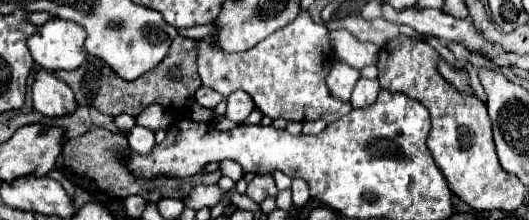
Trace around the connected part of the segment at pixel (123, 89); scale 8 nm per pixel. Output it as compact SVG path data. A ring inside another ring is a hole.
M178 35L170 47L170 53L164 57L164 61L158 67L154 67L152 71L140 75L136 81L120 79L104 61L94 59L94 57L88 57L86 63L82 63L76 71L56 71L54 75L72 87L78 105L96 107L98 111L112 115L112 117L122 115L122 113L136 117L138 113L142 113L152 103L162 105L166 111L186 113L194 105L196 89L202 85L196 59L198 59L196 41ZM174 69L178 69L176 77L170 77L170 73Z

